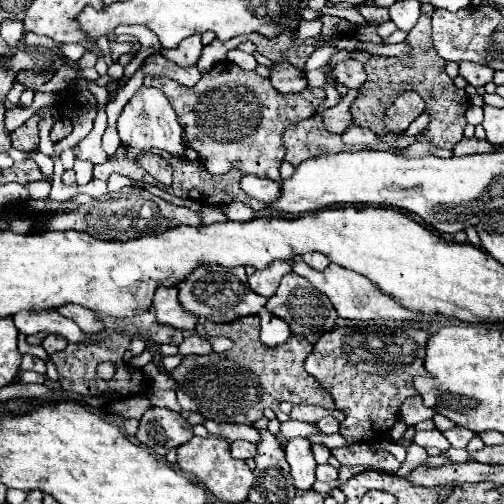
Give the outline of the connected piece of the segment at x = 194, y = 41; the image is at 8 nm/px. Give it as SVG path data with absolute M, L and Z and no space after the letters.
M200 34L188 36L176 50L162 50L162 56L166 56L168 60L172 60L178 66L196 66L200 54L202 54Z

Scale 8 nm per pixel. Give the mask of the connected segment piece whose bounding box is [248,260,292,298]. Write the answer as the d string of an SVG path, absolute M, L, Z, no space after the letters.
M274 262L272 266L264 268L264 270L256 270L248 280L250 280L250 288L260 294L260 296L266 296L270 298L278 284L280 284L280 278L284 274L290 274L292 272L292 262Z

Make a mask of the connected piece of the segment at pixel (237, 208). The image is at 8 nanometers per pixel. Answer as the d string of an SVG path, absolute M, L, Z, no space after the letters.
M232 202L232 204L228 204L228 206L224 208L224 214L226 214L226 218L232 220L232 222L246 222L246 220L250 220L250 218L256 216L256 212L254 212L252 208L248 208L246 204L242 204L242 202Z

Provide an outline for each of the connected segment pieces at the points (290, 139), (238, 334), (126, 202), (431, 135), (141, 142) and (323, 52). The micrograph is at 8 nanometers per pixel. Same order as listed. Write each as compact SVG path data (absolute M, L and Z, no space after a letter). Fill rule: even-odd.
M312 116L312 118L306 118L304 122L288 126L282 140L286 146L284 160L290 162L292 166L298 166L308 158L320 156L322 152L326 152L328 130L322 124L322 116Z
M244 316L228 324L218 324L208 320L204 324L206 335L209 337L226 337L234 342L232 350L222 354L208 354L208 356L186 356L178 368L170 374L178 380L180 388L194 398L198 404L198 412L204 418L216 422L232 422L232 424L254 424L262 418L262 412L270 408L272 402L290 402L290 404L314 404L326 410L336 410L334 398L304 370L304 360L312 352L312 344L304 336L290 336L284 344L276 348L268 348L260 342L260 318L258 316Z
M126 188L126 192L118 192L118 202L88 202L82 204L78 210L74 210L72 214L58 214L48 218L48 222L44 222L44 230L82 230L92 234L94 238L100 240L132 240L138 236L148 236L148 234L160 234L168 228L176 228L176 226L200 226L202 220L196 212L188 210L188 208L180 208L174 206L154 194L150 194L148 190L142 188Z
M426 14L420 16L418 24L408 32L406 44L410 46L410 54L402 56L384 57L372 54L368 62L364 62L366 70L366 82L360 86L360 94L352 102L352 122L356 126L372 130L382 142L396 146L396 148L406 148L412 142L432 142L440 148L452 150L460 140L462 132L466 128L466 118L464 112L468 110L470 102L464 90L456 88L452 84L452 78L444 72L446 62L440 60L436 50L432 48L432 32L430 32L430 18ZM406 90L418 92L422 100L426 102L426 112L430 114L430 124L426 130L422 130L418 136L406 136L404 132L400 134L390 134L386 128L386 108Z
M140 88L138 94L124 106L120 118L118 118L118 136L124 146L132 146L138 150L150 150L150 148L160 148L166 150L172 156L186 156L186 146L182 142L182 128L176 120L176 112L172 110L168 98L160 94L156 88Z
M325 46L322 48L317 48L307 60L303 71L307 72L322 67L328 63L332 55L334 55L336 52L337 50L334 47Z

